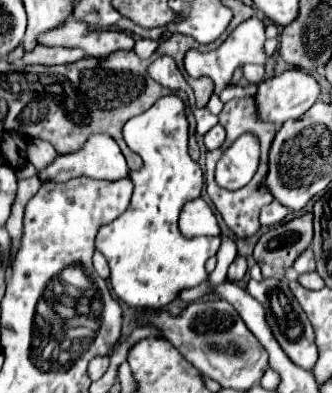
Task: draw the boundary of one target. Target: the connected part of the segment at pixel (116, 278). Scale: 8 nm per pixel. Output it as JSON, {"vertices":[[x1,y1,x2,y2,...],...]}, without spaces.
{"vertices":[[176,95,158,99,146,113,124,125,124,139,142,157,142,167,130,171,134,193,130,207,96,235,96,249,110,265,110,283,120,301,130,307,160,309,180,291,200,285,208,275,204,263,216,255,220,237,186,239,178,229,178,215,186,201,200,197,204,187,202,167,188,155,188,119]]}

